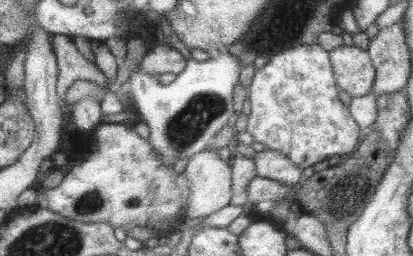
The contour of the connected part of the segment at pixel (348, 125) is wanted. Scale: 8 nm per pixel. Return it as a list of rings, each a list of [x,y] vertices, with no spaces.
[[[320,44],[290,46],[269,57],[268,62],[255,71],[248,96],[251,112],[246,130],[252,135],[254,142],[284,153],[302,169],[313,167],[333,155],[344,158],[356,150],[362,139],[364,132],[354,121],[349,107],[338,98],[338,86],[329,51]]]

